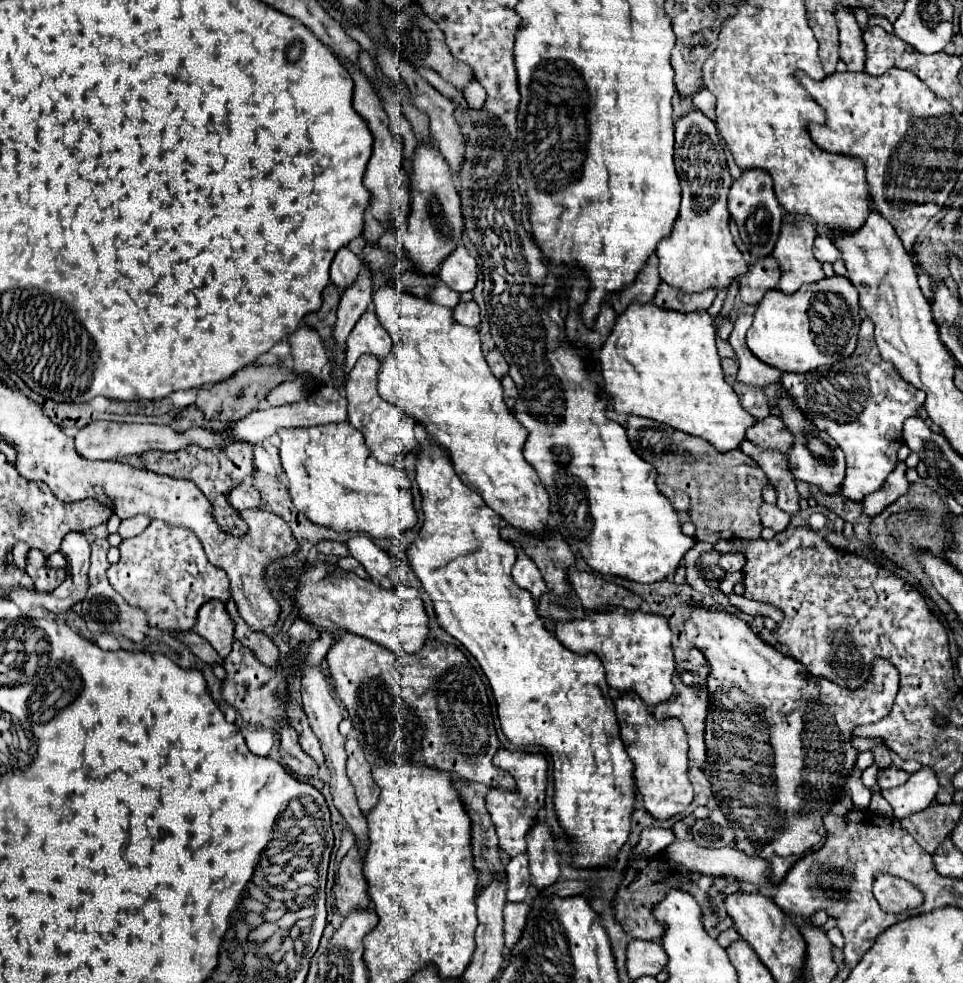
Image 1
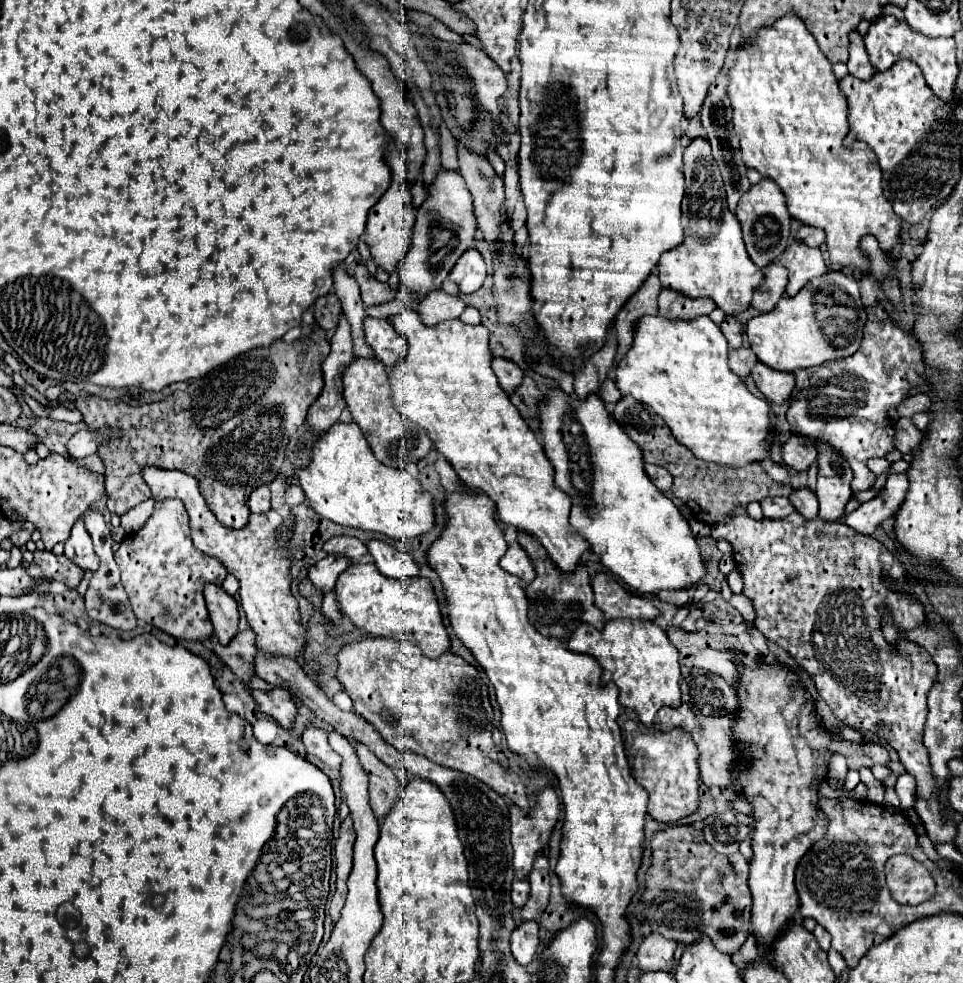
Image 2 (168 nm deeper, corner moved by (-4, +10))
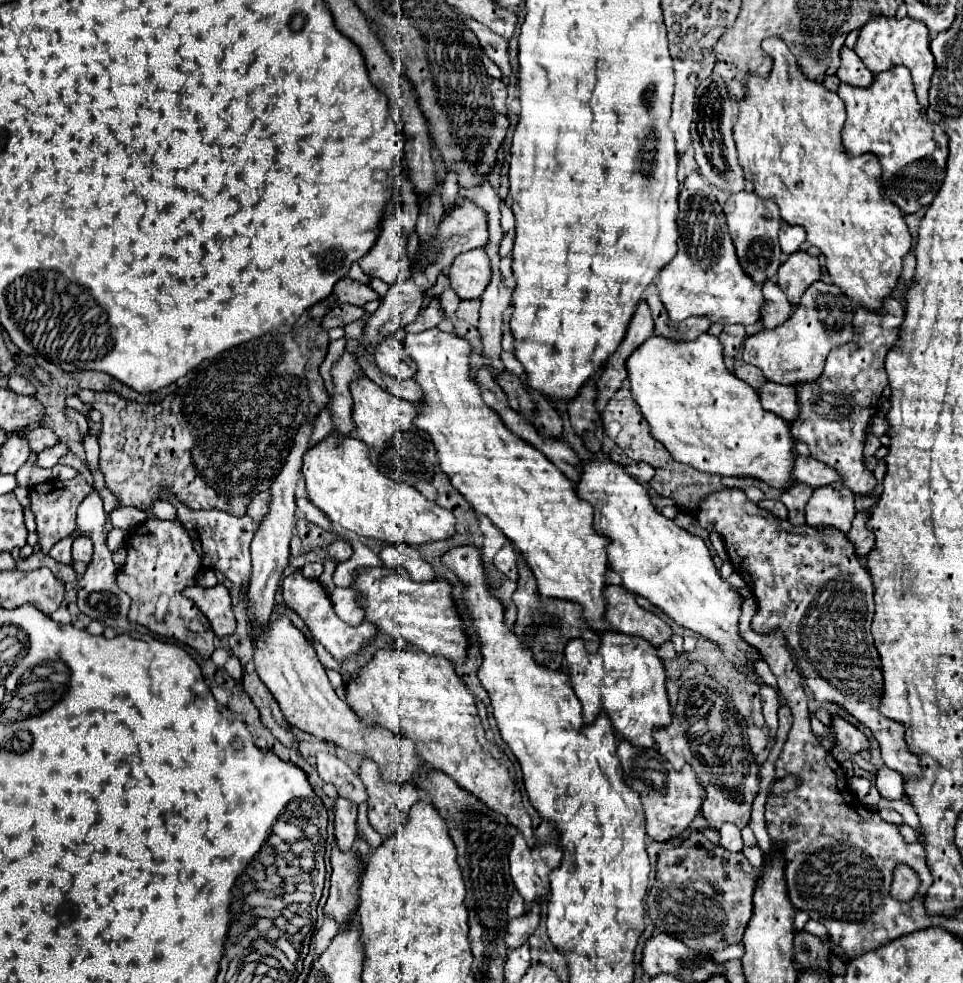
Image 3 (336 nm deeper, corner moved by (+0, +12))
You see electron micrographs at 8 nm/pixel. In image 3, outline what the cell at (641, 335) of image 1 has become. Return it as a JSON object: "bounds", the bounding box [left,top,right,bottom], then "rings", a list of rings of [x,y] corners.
{"bounds":[627,333,797,489],"rings":[[[703,333],[691,343],[677,343],[653,335],[629,357],[627,379],[631,395],[649,423],[651,435],[663,443],[675,461],[721,477],[753,477],[773,489],[789,489],[797,481],[793,475],[795,441],[789,425],[775,413],[765,411],[759,393],[727,371],[723,363],[723,347],[717,337]]]}

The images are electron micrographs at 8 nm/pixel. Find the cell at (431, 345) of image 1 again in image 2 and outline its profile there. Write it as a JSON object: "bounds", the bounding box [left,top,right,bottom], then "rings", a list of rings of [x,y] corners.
{"bounds":[389,309,589,571],"rings":[[[407,309],[405,313],[393,315],[391,319],[397,333],[409,343],[403,361],[399,361],[389,373],[393,403],[397,411],[409,421],[427,429],[437,451],[453,465],[459,479],[467,487],[481,489],[495,501],[497,517],[501,523],[535,535],[559,569],[573,571],[581,561],[581,555],[589,549],[589,543],[569,525],[571,499],[565,491],[553,485],[555,471],[543,453],[543,445],[539,443],[535,431],[529,429],[515,405],[509,401],[509,395],[503,393],[503,387],[491,369],[493,357],[487,343],[489,331],[483,325],[467,325],[459,319],[425,325],[419,311],[415,309]]]}

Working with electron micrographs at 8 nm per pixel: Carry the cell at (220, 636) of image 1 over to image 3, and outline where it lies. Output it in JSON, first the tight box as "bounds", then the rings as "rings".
{"bounds":[183,585,235,639],"rings":[[[193,585],[193,587],[187,587],[183,595],[187,595],[187,599],[191,599],[203,611],[203,615],[209,619],[219,639],[235,631],[235,615],[231,611],[231,597],[223,585],[215,585],[209,589]]]}

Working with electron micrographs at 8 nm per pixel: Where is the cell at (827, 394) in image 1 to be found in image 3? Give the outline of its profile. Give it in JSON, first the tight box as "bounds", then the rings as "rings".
{"bounds":[791,309,903,495],"rings":[[[857,309],[853,315],[855,337],[849,343],[845,343],[843,347],[837,347],[831,351],[831,355],[827,357],[827,363],[825,363],[825,373],[819,377],[819,381],[797,387],[797,401],[799,401],[801,413],[799,413],[799,419],[791,423],[793,439],[805,443],[811,451],[811,457],[837,469],[839,475],[843,477],[843,485],[849,487],[853,493],[865,495],[865,493],[873,491],[877,485],[873,473],[867,471],[867,467],[863,465],[863,445],[865,445],[865,437],[867,437],[867,425],[879,407],[883,389],[887,387],[885,355],[895,345],[895,341],[899,337],[901,321],[903,321],[903,317],[893,317],[893,315],[887,315],[885,311],[871,313],[865,309]]]}

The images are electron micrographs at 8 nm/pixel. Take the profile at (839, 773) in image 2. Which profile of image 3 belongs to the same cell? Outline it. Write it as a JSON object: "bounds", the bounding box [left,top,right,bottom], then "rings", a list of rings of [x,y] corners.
{"bounds":[831,715,869,761],"rings":[[[831,715],[831,729],[835,731],[835,737],[837,737],[837,745],[833,749],[833,755],[837,761],[845,761],[851,755],[869,749],[869,741],[863,735],[863,731],[859,731],[839,715]]]}

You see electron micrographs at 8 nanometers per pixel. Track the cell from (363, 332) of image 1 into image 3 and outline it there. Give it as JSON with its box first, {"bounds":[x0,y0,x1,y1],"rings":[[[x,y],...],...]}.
{"bounds":[373,335,415,379],"rings":[[[393,335],[373,349],[373,357],[379,371],[385,375],[391,375],[395,379],[415,377],[415,361],[407,355],[403,343],[399,343]]]}

